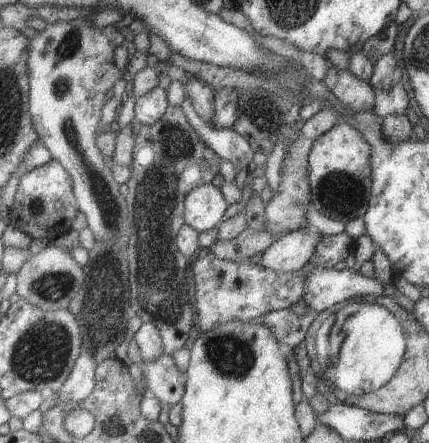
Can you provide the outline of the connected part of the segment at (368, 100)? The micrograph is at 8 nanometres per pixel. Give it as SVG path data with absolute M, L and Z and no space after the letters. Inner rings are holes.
M329 66L322 81L344 107L352 111L373 110L375 103L373 88L367 81L356 78L350 71Z

